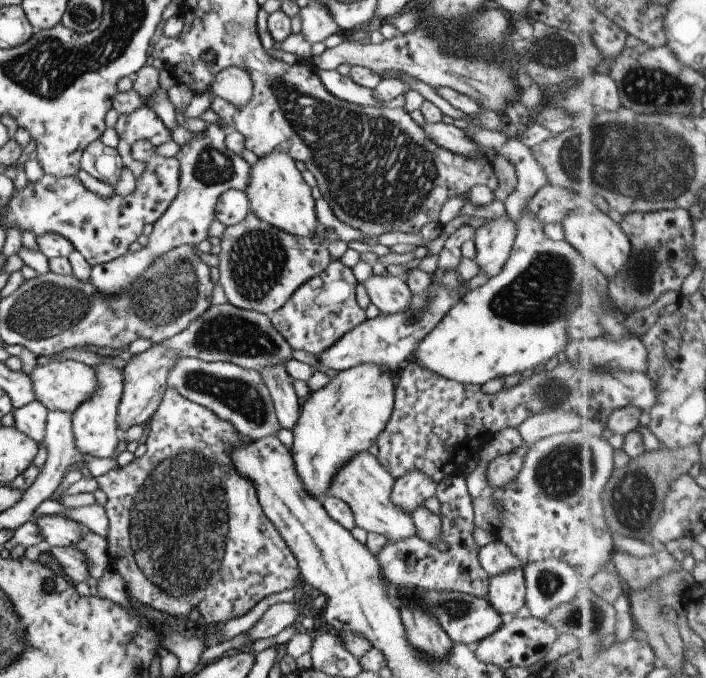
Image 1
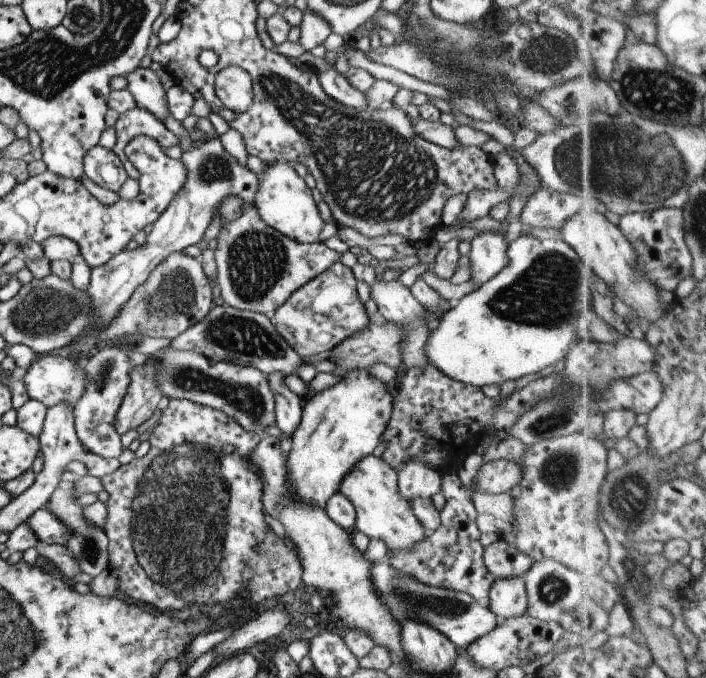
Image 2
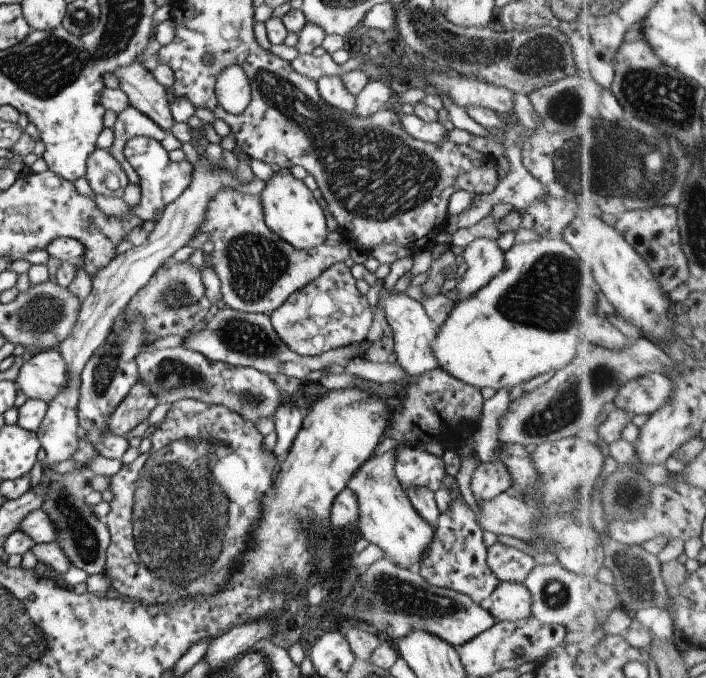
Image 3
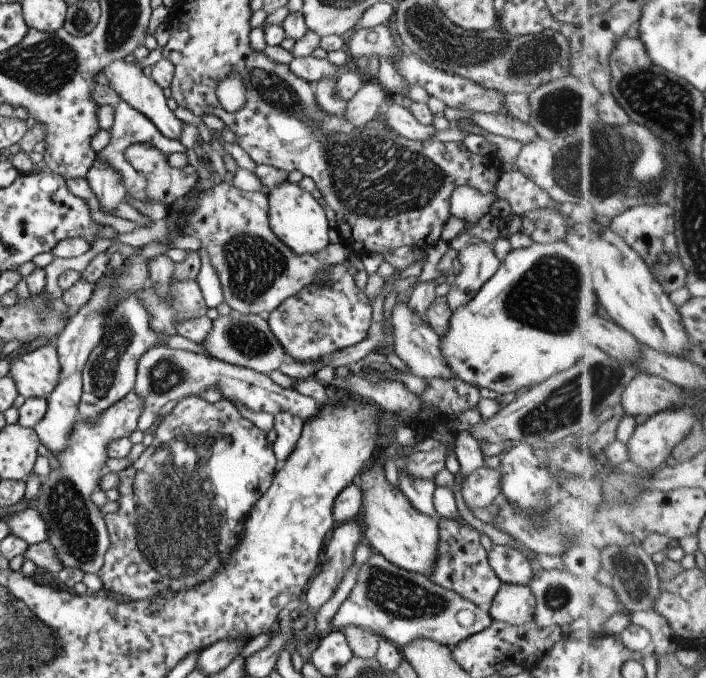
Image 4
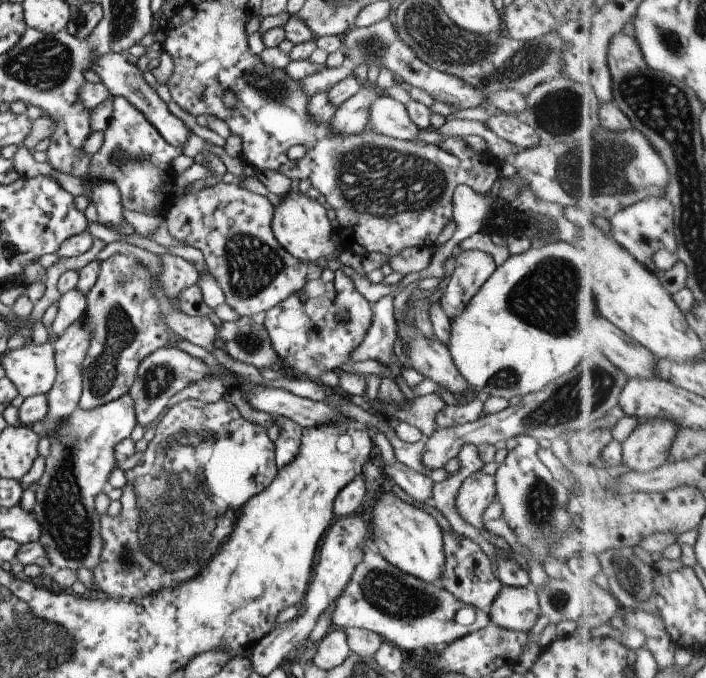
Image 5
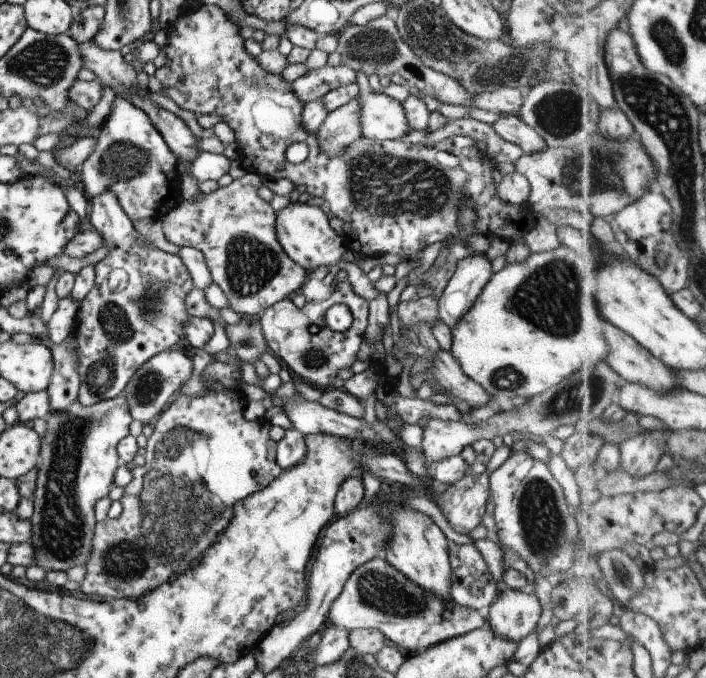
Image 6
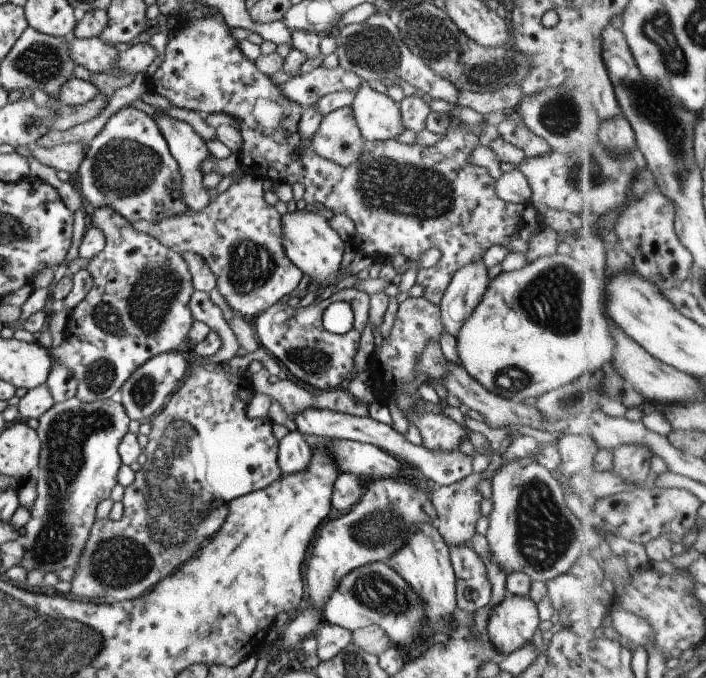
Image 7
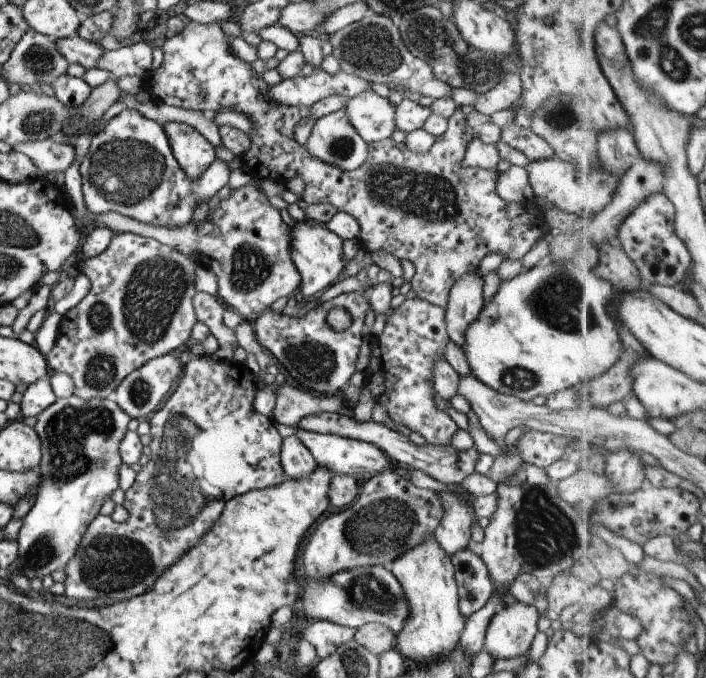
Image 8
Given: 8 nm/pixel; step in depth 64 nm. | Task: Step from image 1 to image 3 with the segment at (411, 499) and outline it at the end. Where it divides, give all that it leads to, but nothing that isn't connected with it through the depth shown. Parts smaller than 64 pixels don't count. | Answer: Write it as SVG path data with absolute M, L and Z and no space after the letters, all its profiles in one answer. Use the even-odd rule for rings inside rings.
M408 446L398 450L394 472L405 491L410 488L428 488L436 492L444 488L442 478L447 474L442 458Z

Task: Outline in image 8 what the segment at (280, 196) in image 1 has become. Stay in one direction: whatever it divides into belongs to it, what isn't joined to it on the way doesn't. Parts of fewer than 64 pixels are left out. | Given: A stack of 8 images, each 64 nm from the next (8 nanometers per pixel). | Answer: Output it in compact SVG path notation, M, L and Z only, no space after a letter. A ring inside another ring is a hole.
M306 218L304 220L296 220L292 230L292 242L290 242L290 254L292 260L300 272L301 285L300 292L305 300L310 296L321 295L326 291L326 288L339 282L344 274L347 260L342 251L343 240L328 230L326 224Z

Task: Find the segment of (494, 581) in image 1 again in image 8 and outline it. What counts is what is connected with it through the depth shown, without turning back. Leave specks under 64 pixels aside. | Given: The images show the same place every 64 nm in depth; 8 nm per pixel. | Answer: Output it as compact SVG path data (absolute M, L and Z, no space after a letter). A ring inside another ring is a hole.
M504 603L486 629L486 650L494 660L520 658L538 634L538 610L534 605Z

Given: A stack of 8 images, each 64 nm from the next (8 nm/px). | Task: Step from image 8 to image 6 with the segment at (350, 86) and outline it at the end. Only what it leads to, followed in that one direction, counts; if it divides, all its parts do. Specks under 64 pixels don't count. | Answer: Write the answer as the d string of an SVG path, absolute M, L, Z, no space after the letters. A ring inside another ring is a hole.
M322 63L316 69L310 69L304 76L292 83L292 92L304 103L326 96L334 88L357 82L357 72L340 64L335 67Z

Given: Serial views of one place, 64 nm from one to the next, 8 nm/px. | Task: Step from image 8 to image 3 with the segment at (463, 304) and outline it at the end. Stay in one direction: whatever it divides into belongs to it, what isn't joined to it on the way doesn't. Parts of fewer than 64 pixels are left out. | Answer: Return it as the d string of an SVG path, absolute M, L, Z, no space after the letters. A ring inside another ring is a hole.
M481 237L468 244L463 254L466 272L455 287L458 301L474 296L504 268L504 253L494 239Z

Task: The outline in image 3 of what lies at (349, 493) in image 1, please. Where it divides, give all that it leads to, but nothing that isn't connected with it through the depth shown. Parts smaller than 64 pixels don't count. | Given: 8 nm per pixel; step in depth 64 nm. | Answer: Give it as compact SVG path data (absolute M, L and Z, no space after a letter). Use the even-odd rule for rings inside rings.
M385 447L381 455L372 455L346 484L358 500L358 522L355 530L368 542L376 544L387 558L398 566L413 568L422 560L434 538L434 526L430 526L413 507L396 474L394 449Z

